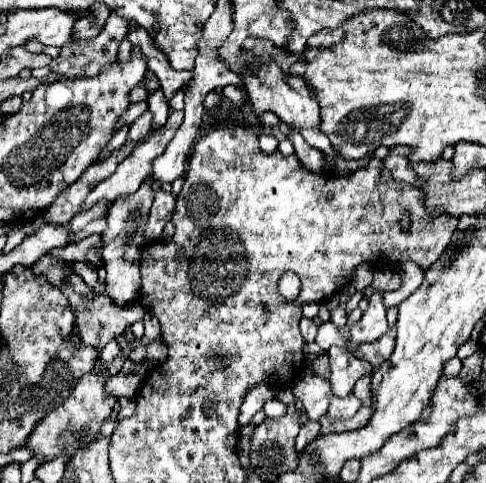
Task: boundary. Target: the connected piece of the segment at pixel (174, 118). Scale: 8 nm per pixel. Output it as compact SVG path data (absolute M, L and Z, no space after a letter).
M170 112L168 122L166 122L154 136L150 136L144 144L136 146L136 148L132 150L132 154L128 154L128 156L118 164L118 168L116 168L114 174L112 174L108 180L102 180L102 182L92 190L92 196L88 196L88 200L84 202L84 208L90 208L92 204L96 204L96 202L100 202L100 200L108 200L108 202L112 204L116 198L136 192L138 186L150 176L150 172L152 172L152 160L156 160L156 156L160 156L160 152L164 152L164 148L168 146L168 140L172 140L174 132L180 128L182 116L184 116L182 112Z

